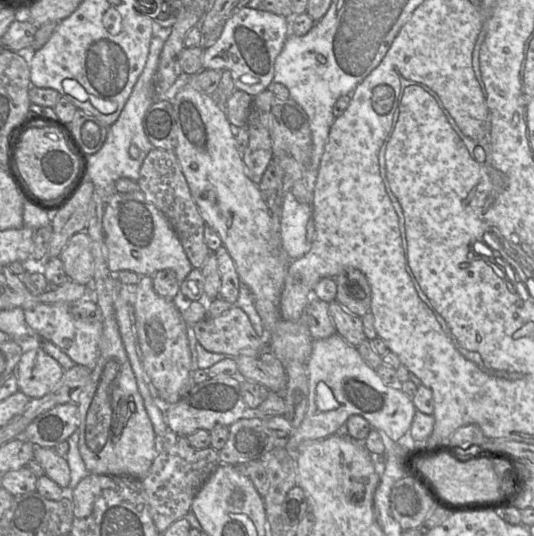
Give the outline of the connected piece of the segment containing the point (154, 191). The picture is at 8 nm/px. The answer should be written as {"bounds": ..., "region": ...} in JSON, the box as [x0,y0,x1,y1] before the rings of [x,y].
{"bounds":[137,148,212,269],"region":[[[153,148],[145,157],[137,180],[146,200],[169,221],[193,268],[201,269],[212,253],[204,241],[205,222],[191,196],[174,151]]]}

